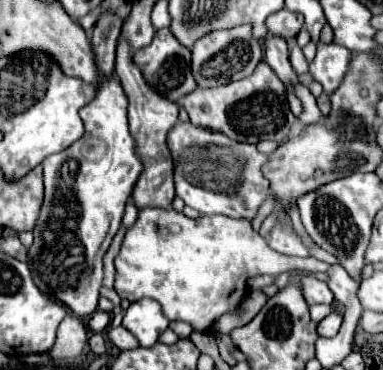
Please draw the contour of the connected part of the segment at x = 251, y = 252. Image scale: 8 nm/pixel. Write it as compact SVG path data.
M145 207L139 211L133 227L127 229L121 251L115 257L115 291L131 303L151 297L161 303L163 313L171 321L187 321L193 331L205 333L217 317L237 309L249 277L275 277L294 269L326 272L329 267L329 263L315 257L283 257L269 249L267 241L253 231L247 219L225 215L189 219L175 209Z

